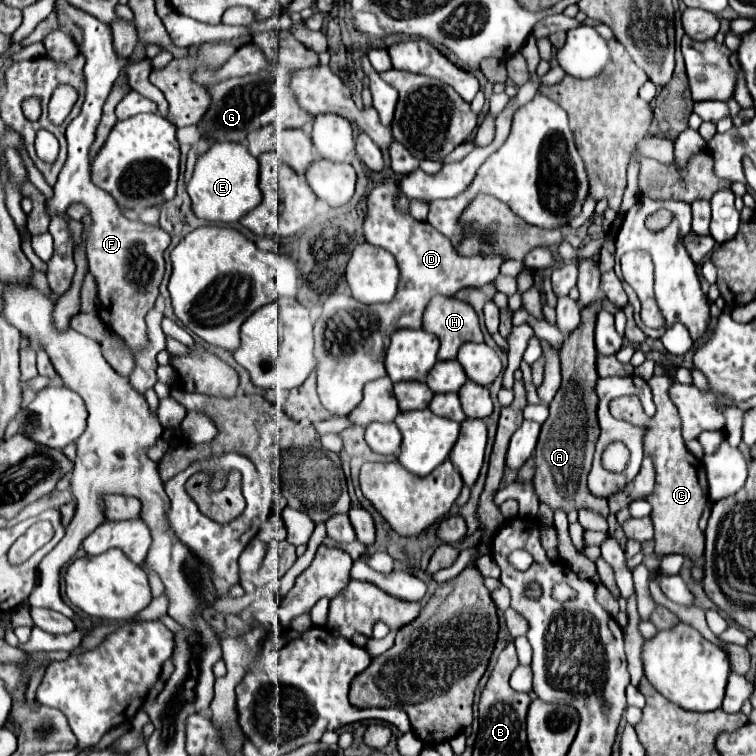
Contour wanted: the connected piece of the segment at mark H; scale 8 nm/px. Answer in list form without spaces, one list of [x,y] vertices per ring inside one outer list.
[[[434,296],[424,310],[422,328],[438,336],[438,360],[456,358],[460,346],[466,342],[482,342],[482,330],[474,308],[458,298]]]

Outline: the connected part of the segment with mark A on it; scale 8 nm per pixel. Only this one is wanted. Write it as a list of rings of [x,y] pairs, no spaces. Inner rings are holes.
[[[582,308],[580,326],[564,340],[560,350],[562,364],[562,386],[550,402],[550,416],[542,424],[542,432],[534,452],[534,488],[540,502],[548,504],[552,510],[594,510],[600,516],[608,516],[608,500],[592,496],[586,486],[586,476],[592,466],[594,446],[598,440],[598,396],[594,392],[594,384],[598,380],[596,374],[596,346],[594,346],[594,322],[598,314],[596,308]]]

